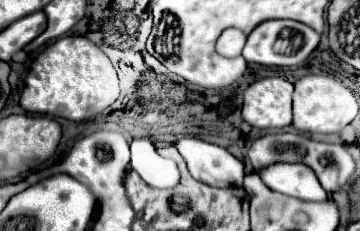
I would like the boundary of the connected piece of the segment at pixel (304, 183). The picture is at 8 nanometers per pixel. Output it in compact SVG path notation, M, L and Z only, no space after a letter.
M273 163L257 169L263 183L277 193L297 197L301 201L325 201L327 193L319 185L313 169L301 163Z

